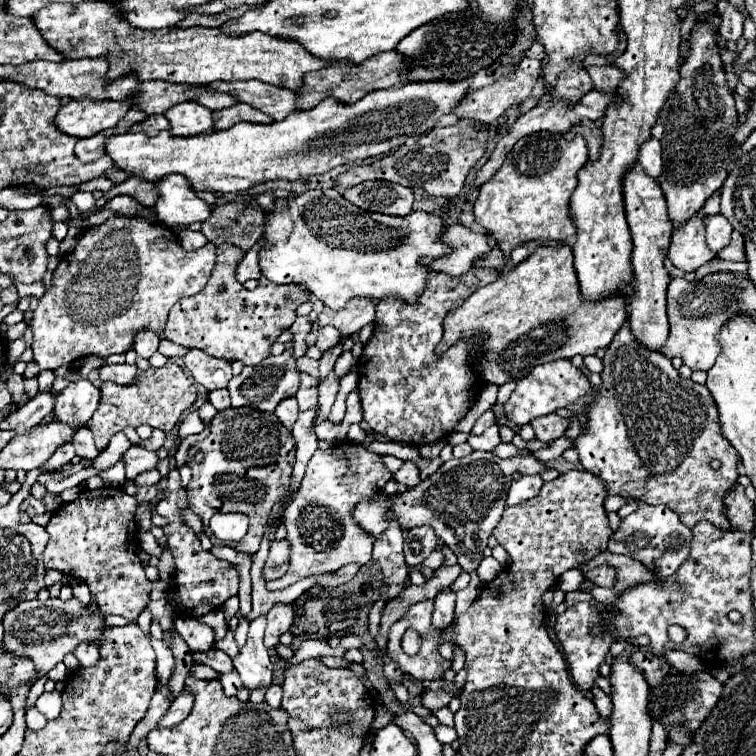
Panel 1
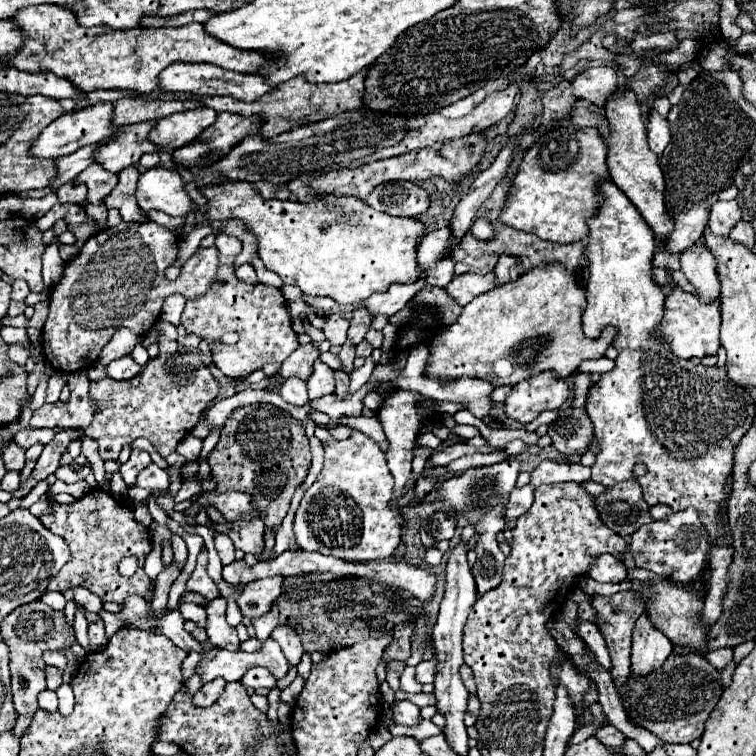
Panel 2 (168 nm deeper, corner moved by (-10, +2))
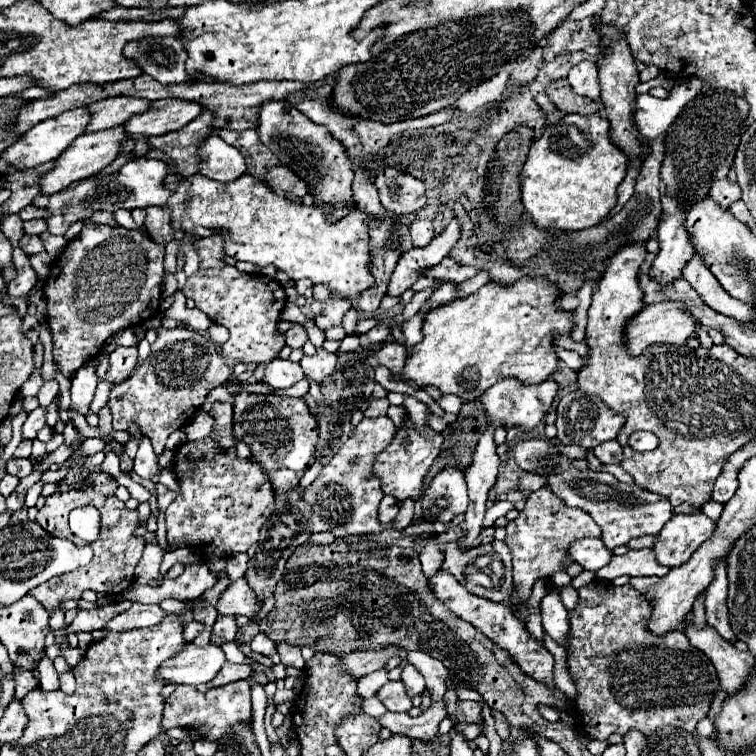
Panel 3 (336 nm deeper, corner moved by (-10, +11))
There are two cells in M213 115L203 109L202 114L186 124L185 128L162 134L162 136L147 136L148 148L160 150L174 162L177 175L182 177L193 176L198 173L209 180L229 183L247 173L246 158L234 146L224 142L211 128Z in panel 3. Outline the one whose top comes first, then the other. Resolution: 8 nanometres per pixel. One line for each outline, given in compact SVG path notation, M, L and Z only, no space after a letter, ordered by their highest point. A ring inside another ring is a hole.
M203 109L202 114L186 124L185 128L162 134L162 136L147 136L148 148L164 152L174 162L177 175L193 176L198 172L199 142L214 133L214 129L211 128L211 120L213 120L213 115Z
M216 133L198 146L198 174L216 182L229 183L247 173L246 158Z

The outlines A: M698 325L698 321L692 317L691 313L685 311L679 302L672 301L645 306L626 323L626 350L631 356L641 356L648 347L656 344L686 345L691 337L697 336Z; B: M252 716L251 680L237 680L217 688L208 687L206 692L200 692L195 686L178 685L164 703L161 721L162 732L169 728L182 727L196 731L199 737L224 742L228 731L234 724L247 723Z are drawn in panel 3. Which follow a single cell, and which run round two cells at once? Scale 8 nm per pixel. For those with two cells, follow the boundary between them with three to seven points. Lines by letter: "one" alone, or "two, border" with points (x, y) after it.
A: one
B: one

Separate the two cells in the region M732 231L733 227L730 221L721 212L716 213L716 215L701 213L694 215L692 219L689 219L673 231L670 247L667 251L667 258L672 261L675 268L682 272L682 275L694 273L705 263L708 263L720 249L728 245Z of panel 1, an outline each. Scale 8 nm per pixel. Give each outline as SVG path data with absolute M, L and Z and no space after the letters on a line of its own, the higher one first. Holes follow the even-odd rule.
M721 212L716 213L716 215L703 214L703 222L706 243L713 251L713 254L716 254L720 249L728 245L733 227Z
M703 214L692 216L673 231L667 258L682 275L698 271L714 256L706 243Z

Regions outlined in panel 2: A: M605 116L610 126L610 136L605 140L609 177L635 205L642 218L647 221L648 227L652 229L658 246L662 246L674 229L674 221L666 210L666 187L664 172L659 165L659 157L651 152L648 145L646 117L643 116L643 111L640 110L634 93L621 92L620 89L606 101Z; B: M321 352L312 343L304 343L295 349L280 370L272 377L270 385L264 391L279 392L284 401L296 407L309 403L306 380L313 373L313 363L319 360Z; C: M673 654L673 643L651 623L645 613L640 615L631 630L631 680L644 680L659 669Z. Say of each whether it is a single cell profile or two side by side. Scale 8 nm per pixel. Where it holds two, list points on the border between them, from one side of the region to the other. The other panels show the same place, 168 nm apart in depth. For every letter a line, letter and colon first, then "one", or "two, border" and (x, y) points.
A: one
B: two, border (305, 381), (296, 376), (287, 378), (279, 386), (279, 391)
C: one

